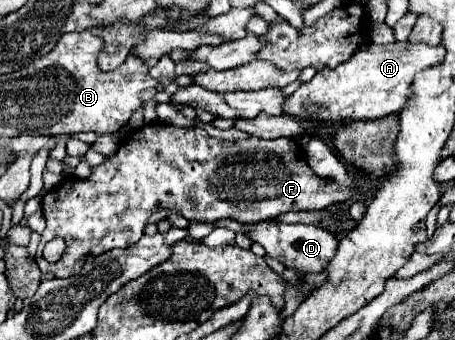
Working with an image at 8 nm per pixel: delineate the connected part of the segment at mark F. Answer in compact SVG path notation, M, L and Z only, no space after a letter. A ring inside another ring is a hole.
M167 123L143 125L143 127L135 129L135 131L131 131L131 133L127 135L127 139L121 143L119 151L117 151L115 155L107 157L103 165L95 167L87 179L81 181L81 179L69 177L69 179L61 181L53 191L45 193L45 197L43 197L41 203L43 203L43 217L45 217L45 221L47 221L47 227L45 227L43 235L41 235L39 251L37 251L37 255L35 255L37 267L39 267L43 273L53 273L55 277L71 277L73 273L77 273L77 271L83 267L87 255L101 255L103 251L109 251L109 249L115 249L115 247L127 248L129 245L137 243L137 241L143 237L145 225L149 225L149 223L159 223L159 221L163 221L169 213L179 213L179 215L183 215L185 219L195 219L195 221L203 221L203 223L213 223L213 221L219 221L219 219L225 219L225 217L235 219L235 221L239 221L239 223L257 223L257 221L265 221L265 219L275 219L275 217L279 217L279 215L283 215L283 213L289 213L289 211L317 211L317 209L325 209L325 207L335 205L335 203L345 203L345 201L349 201L349 199L353 197L353 191L351 191L347 185L341 185L341 183L337 183L335 179L327 179L327 177L324 179L323 177L319 177L319 175L315 175L315 173L311 171L311 167L307 165L307 161L303 159L303 151L301 151L299 143L293 141L293 139L277 137L277 139L267 141L267 139L259 139L259 137L249 137L249 139L239 139L239 141L215 141L215 139L211 139L209 135L203 135L203 141L201 141L201 133L203 133L203 131L199 131L199 129L173 127L173 125L167 125ZM55 237L65 239L67 249L65 249L63 257L61 257L57 263L49 263L49 261L43 259L43 247L45 247L47 241L51 241L51 239L55 239Z

